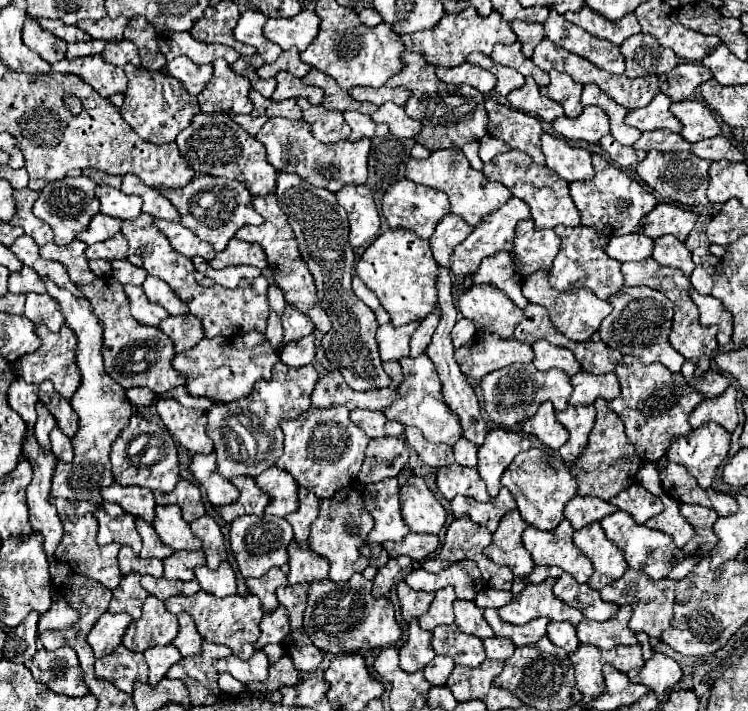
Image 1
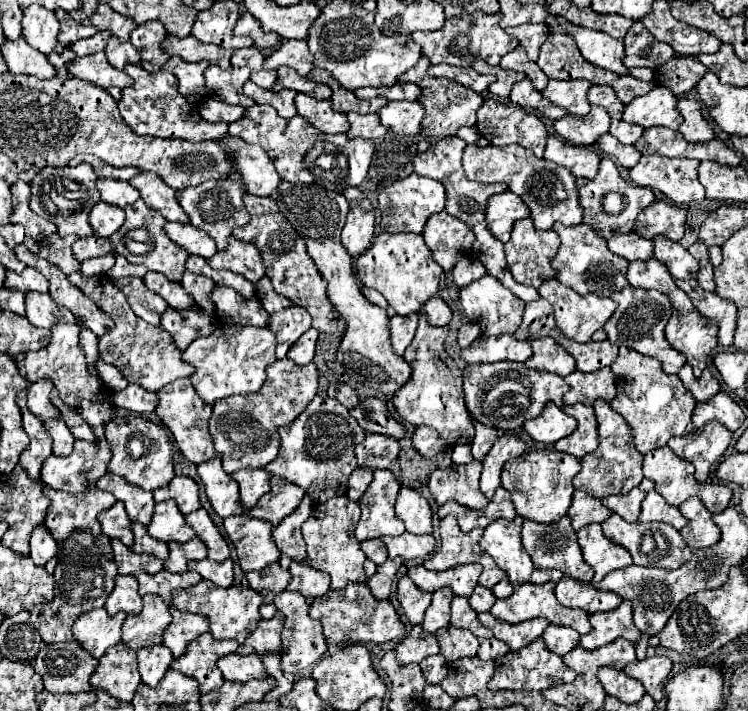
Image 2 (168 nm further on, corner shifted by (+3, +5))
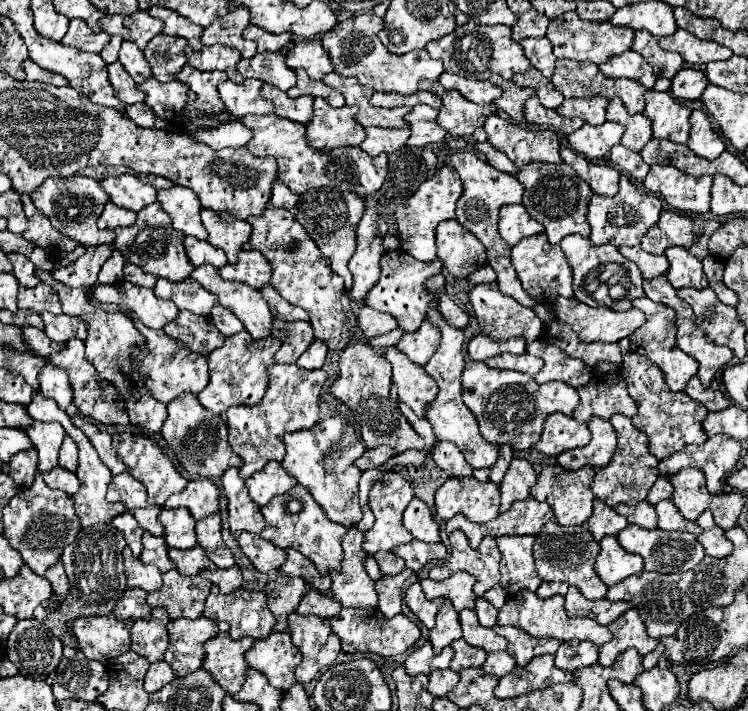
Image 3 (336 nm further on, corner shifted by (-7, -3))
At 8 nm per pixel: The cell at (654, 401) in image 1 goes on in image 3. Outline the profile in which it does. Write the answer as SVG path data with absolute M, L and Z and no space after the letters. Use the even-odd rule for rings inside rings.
M630 352L622 360L622 374L628 382L628 392L638 404L638 414L632 418L632 424L648 434L650 440L650 452L658 458L664 460L672 456L674 452L684 450L690 444L704 444L708 440L706 432L702 430L702 422L708 414L700 402L692 400L686 392L672 392L668 384L664 382L662 370L652 364L650 360L644 360L640 354Z

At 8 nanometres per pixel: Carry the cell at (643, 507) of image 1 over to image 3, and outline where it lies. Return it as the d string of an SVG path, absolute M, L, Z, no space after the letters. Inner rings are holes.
M638 502L634 506L630 506L630 504L618 504L614 510L618 514L622 514L622 516L626 516L626 520L630 524L644 526L644 528L654 528L656 526L656 510L648 502Z

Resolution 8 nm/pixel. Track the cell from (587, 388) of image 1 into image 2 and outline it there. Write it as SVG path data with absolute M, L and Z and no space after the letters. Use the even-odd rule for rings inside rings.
M602 368L590 374L576 370L568 374L564 380L570 386L570 392L564 396L564 404L578 404L578 402L592 404L598 398L612 402L612 398L616 396L614 374L610 368Z

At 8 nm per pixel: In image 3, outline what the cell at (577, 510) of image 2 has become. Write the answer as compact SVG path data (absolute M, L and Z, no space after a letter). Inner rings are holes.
M596 500L594 512L588 518L586 526L592 532L592 536L600 542L604 536L608 536L608 534L616 536L620 530L624 530L628 526L628 520L624 516L620 516L614 508L606 506L602 500Z

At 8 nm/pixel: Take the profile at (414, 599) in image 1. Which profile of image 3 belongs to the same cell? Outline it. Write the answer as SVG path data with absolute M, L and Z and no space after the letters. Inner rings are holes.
M420 582L412 584L408 590L406 590L406 604L408 608L416 614L416 618L426 626L426 628L432 628L434 626L434 618L440 610L444 600L428 600L424 596L424 590L420 586Z

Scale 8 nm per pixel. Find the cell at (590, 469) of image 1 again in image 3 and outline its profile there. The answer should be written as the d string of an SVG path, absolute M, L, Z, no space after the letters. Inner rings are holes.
M614 414L610 418L610 424L614 426L614 430L618 434L618 448L612 456L612 462L596 472L590 488L592 488L594 496L600 498L602 502L606 502L610 508L614 508L620 502L638 504L640 500L646 500L652 484L658 478L658 470L656 470L658 458L648 450L648 436L644 432L636 430L628 416Z

